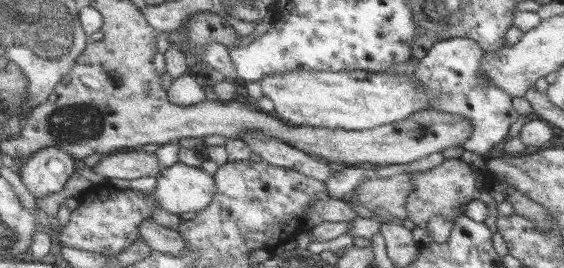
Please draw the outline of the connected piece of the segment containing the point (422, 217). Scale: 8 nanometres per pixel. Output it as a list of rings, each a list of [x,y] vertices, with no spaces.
[[[461,157],[445,159],[441,164],[427,171],[413,171],[411,179],[415,183],[415,188],[407,196],[406,211],[407,218],[416,226],[426,229],[428,220],[433,215],[444,216],[455,222],[465,205],[474,200],[480,200],[485,203],[489,212],[484,223],[492,229],[492,234],[498,231],[495,224],[498,219],[497,204],[493,202],[493,196],[491,196],[491,188],[493,188],[491,178],[489,175],[484,175],[484,181],[481,183],[481,178],[477,178],[477,170],[473,170],[473,166],[470,166],[469,162],[462,161]]]

